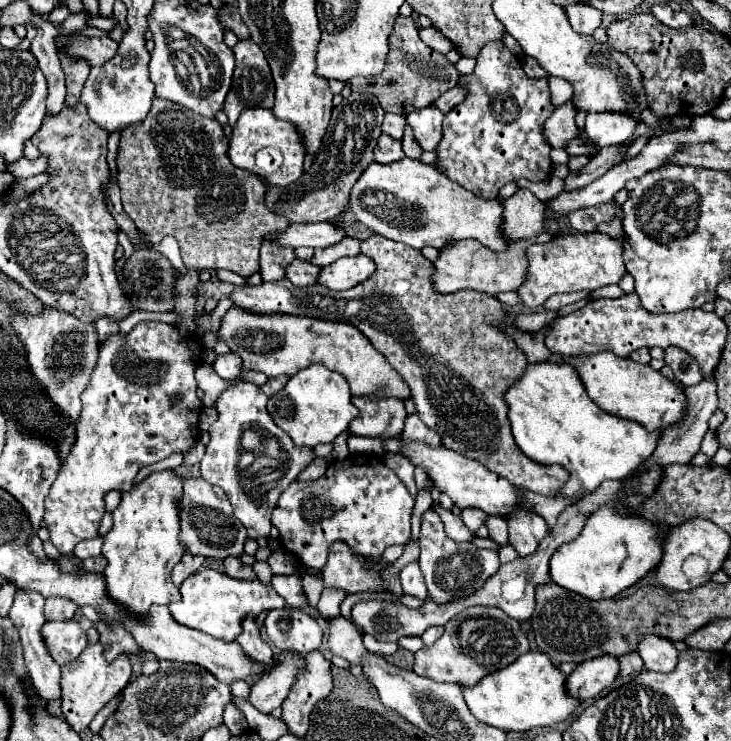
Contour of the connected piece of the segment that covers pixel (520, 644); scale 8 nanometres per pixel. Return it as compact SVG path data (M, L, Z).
M473 607L473 615L455 615L447 621L445 633L431 647L415 653L415 673L445 681L475 687L483 677L511 665L519 655L529 651L529 641L521 633L519 623L497 607Z

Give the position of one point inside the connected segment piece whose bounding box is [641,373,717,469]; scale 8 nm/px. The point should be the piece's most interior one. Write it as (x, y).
(679, 444)

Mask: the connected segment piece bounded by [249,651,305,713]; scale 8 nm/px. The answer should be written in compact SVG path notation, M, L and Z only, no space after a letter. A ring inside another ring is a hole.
M281 651L275 661L273 671L265 675L251 687L249 703L261 713L271 713L281 707L291 687L297 681L297 675L305 669L305 657L297 655L297 651Z

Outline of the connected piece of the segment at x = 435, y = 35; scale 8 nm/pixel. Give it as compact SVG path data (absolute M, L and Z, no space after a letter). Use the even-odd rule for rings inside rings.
M437 27L421 29L421 39L423 39L431 49L435 49L435 51L439 51L439 53L443 53L443 55L453 49L453 43L451 43Z

